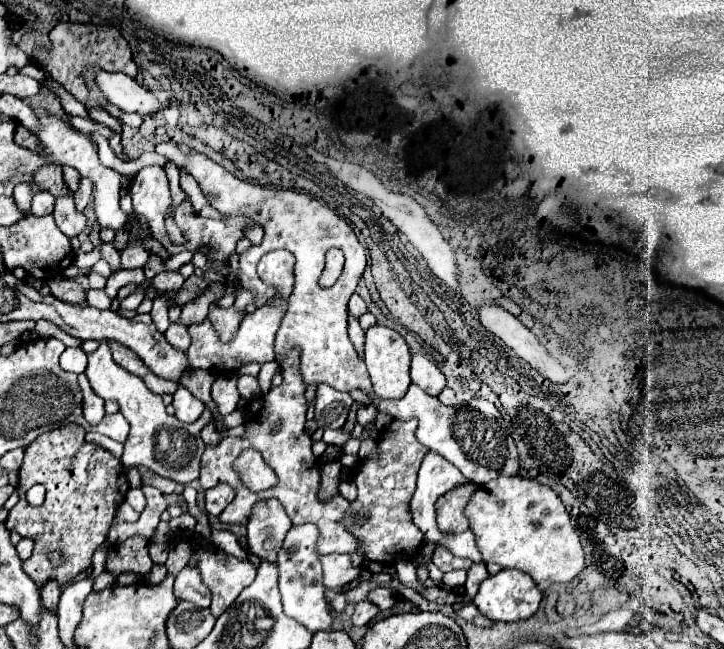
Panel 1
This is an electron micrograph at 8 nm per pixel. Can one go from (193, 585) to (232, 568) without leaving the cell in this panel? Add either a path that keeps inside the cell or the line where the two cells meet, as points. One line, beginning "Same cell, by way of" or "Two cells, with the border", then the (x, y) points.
Two cells, with the border (188, 565), (199, 569), (203, 582), (209, 587), (209, 590), (211, 590), (212, 602), (210, 608)

